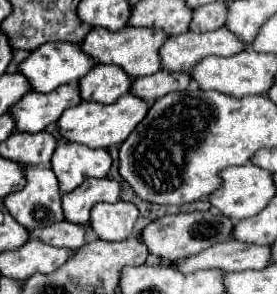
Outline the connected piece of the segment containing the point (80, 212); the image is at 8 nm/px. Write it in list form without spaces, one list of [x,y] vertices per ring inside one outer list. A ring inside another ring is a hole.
[[[114,179],[84,181],[78,189],[62,195],[64,219],[76,225],[90,225],[90,211],[96,203],[116,203],[120,185]]]

